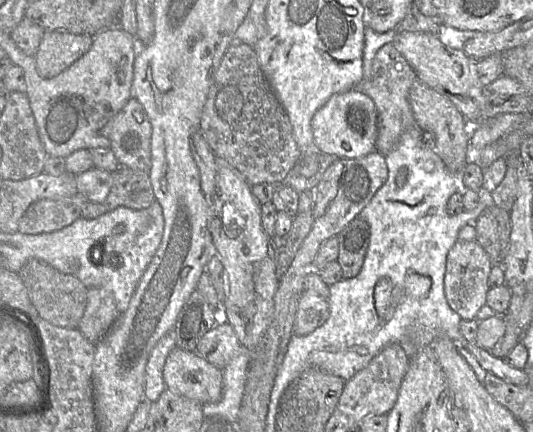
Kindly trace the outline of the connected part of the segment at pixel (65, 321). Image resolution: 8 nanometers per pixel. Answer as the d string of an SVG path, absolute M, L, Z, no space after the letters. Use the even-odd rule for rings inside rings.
M29 259L18 271L40 318L65 329L76 329L87 304L88 289L74 275L65 274L43 260Z

